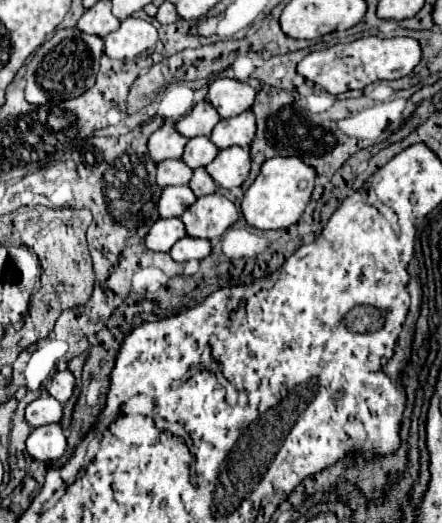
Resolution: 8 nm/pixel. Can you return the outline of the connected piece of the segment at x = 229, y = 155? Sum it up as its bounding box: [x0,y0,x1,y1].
[206,147,250,189]

